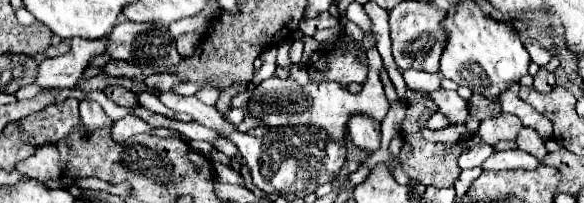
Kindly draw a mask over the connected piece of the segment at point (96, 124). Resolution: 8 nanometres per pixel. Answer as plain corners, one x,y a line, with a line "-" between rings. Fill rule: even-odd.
82,100
80,102
80,118
82,118
82,124
84,124
86,132
94,132
98,128
112,128
112,124
114,124
104,114
100,104
98,102
90,102
90,100

